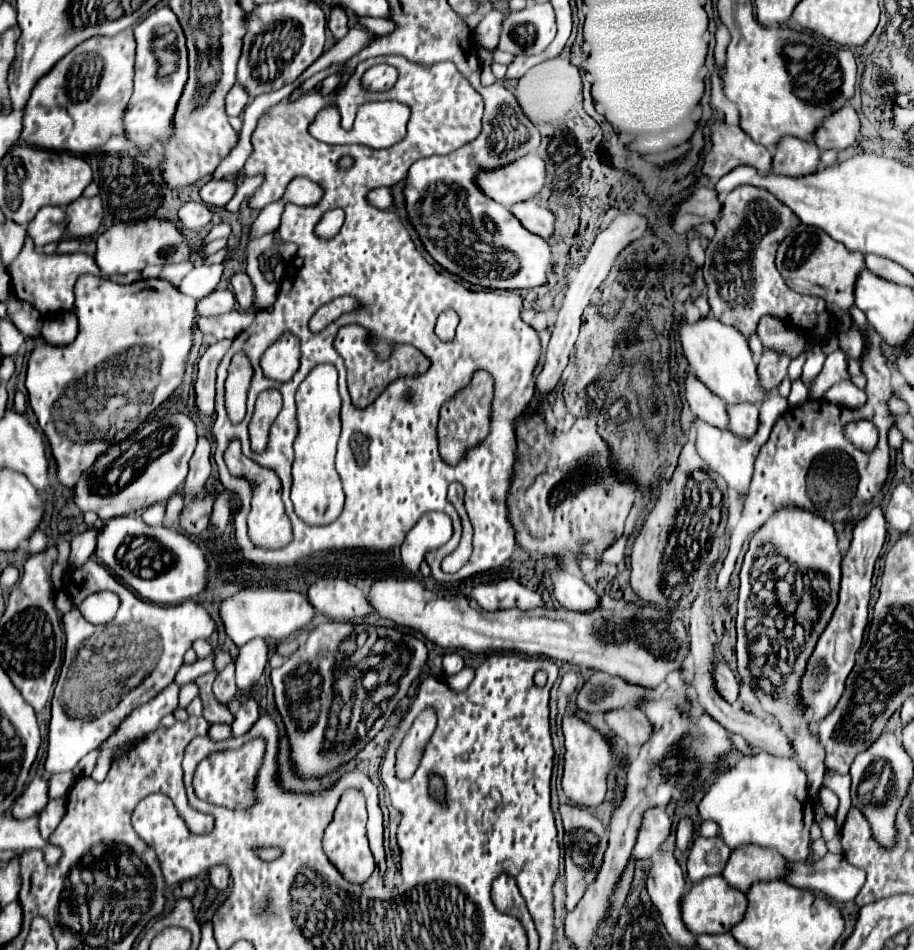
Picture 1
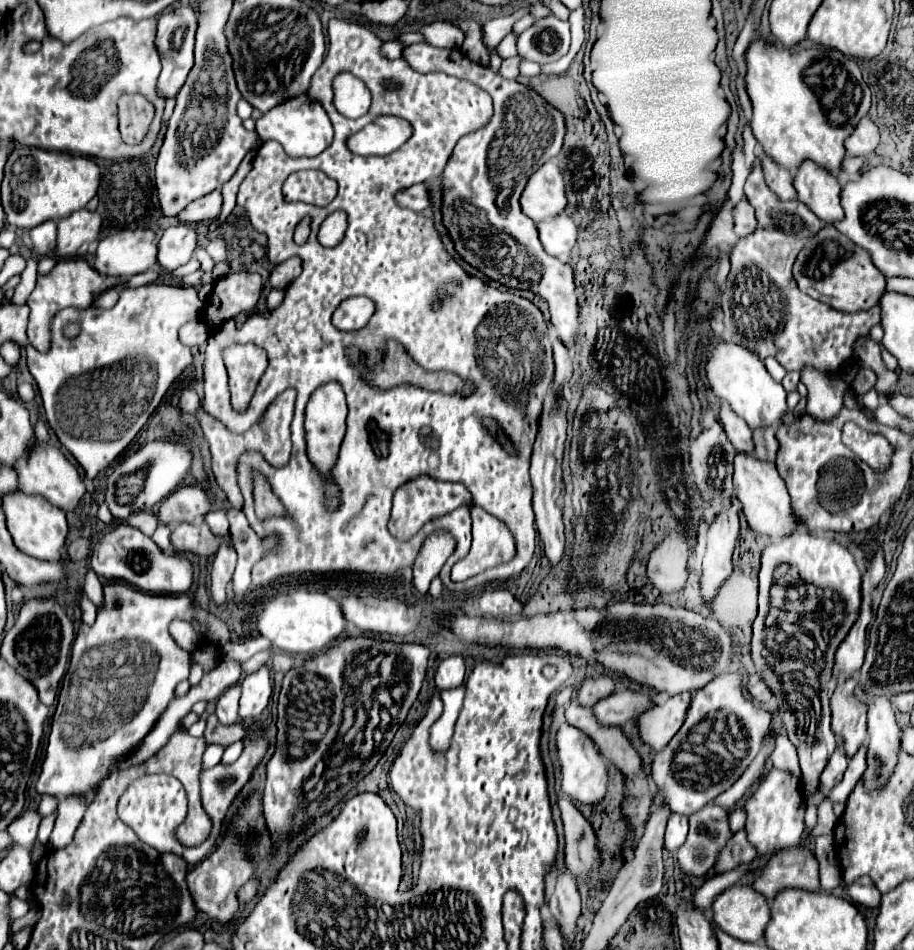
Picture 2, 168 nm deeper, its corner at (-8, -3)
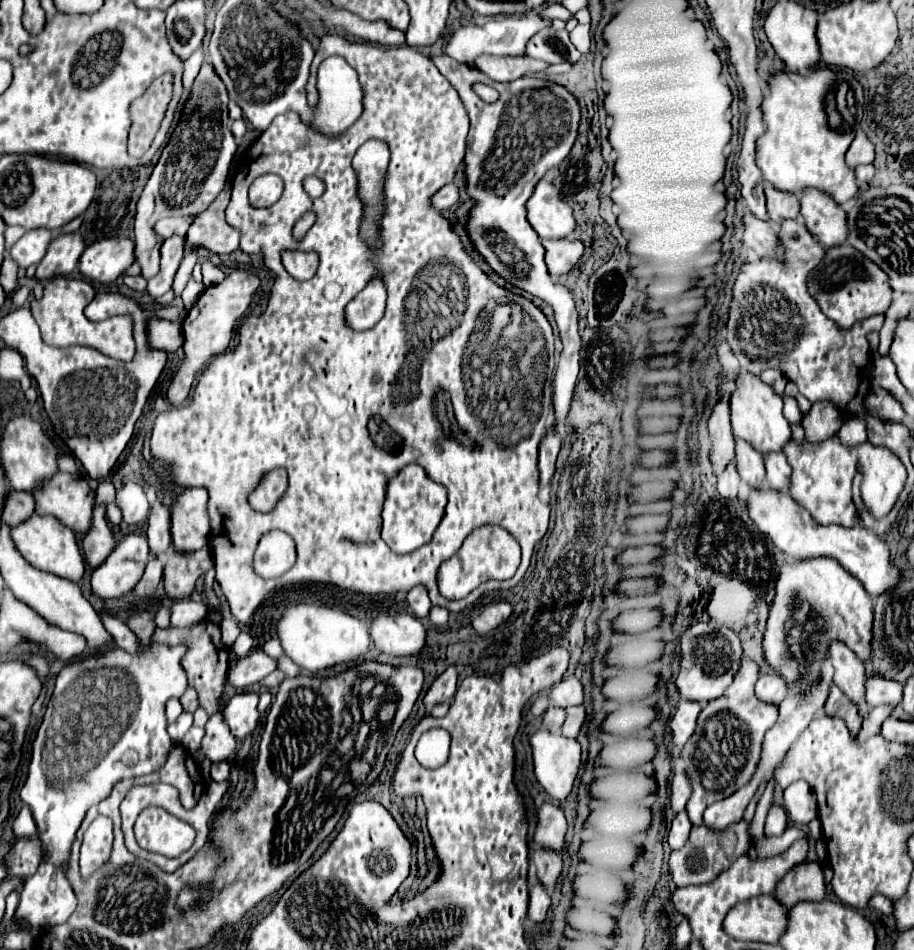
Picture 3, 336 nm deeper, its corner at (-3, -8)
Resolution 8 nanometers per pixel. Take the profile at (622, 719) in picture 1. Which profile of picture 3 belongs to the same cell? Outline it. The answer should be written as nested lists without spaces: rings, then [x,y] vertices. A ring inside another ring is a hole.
[[[680,700],[678,704],[678,710],[670,722],[670,728],[672,728],[672,734],[674,734],[674,742],[676,744],[686,744],[694,730],[696,730],[696,718],[700,714],[702,706],[698,702],[692,702],[692,700]]]

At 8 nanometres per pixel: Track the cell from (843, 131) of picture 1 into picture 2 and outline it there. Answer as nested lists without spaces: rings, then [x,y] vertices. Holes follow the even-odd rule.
[[[863,117],[859,121],[859,125],[855,127],[855,131],[851,133],[851,137],[845,141],[845,151],[847,155],[869,155],[875,151],[875,147],[879,145],[879,129],[875,127],[875,123],[869,117]]]

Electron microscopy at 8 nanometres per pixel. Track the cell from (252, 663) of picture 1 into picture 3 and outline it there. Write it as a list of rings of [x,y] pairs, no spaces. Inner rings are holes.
[[[238,692],[230,698],[226,708],[222,710],[224,722],[228,724],[236,740],[244,740],[258,726],[260,712],[256,710],[256,706],[258,706],[258,694]]]

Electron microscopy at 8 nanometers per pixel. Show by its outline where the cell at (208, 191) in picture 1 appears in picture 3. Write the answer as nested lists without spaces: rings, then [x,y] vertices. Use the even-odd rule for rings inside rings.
[[[164,218],[164,220],[158,220],[154,224],[154,232],[162,238],[168,238],[172,234],[186,236],[186,230],[188,230],[190,224],[192,224],[190,218]]]

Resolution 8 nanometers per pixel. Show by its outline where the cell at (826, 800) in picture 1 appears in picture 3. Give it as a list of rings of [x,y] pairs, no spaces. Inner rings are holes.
[[[798,780],[784,790],[784,807],[789,813],[789,818],[796,824],[807,825],[810,820],[817,818],[816,804],[812,802],[809,805],[809,795],[814,797],[812,789],[805,780]]]

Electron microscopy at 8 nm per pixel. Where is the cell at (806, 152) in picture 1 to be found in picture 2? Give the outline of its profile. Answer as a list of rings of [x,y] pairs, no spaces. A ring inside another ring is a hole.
[[[803,161],[795,171],[795,189],[799,201],[803,201],[821,221],[833,223],[843,217],[843,209],[839,205],[839,181],[827,173],[827,169],[819,169],[815,161]]]

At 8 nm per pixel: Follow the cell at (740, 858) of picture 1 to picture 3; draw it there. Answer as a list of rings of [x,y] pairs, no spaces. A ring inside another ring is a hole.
[[[802,862],[792,868],[784,880],[778,884],[774,894],[786,908],[792,908],[798,902],[810,900],[818,902],[826,898],[826,882],[818,862]]]

